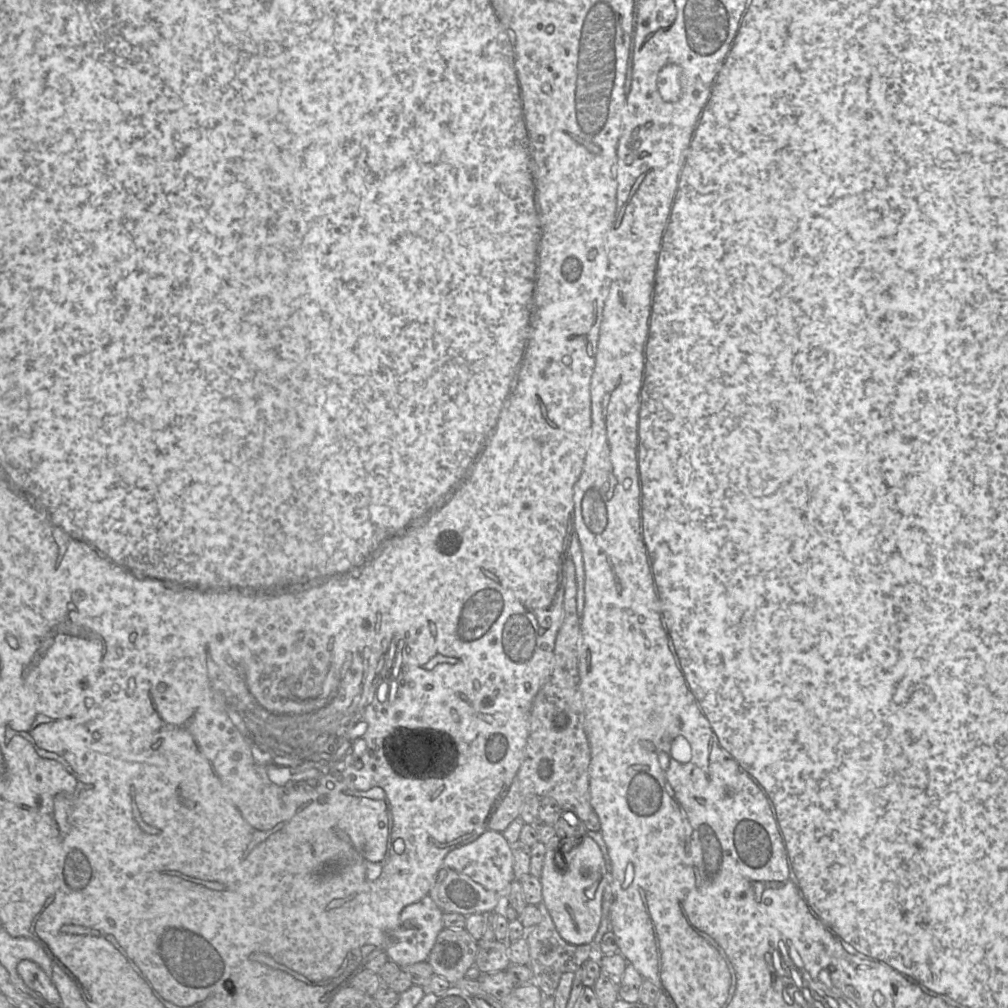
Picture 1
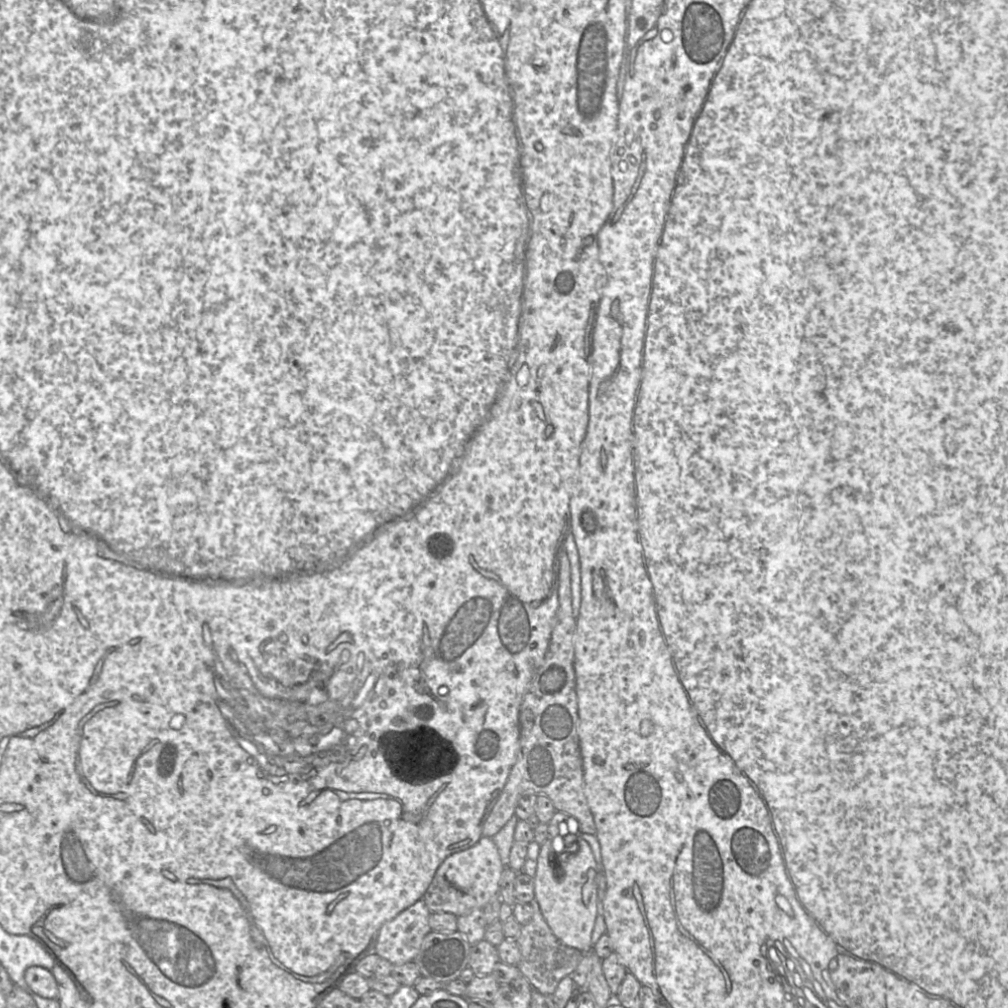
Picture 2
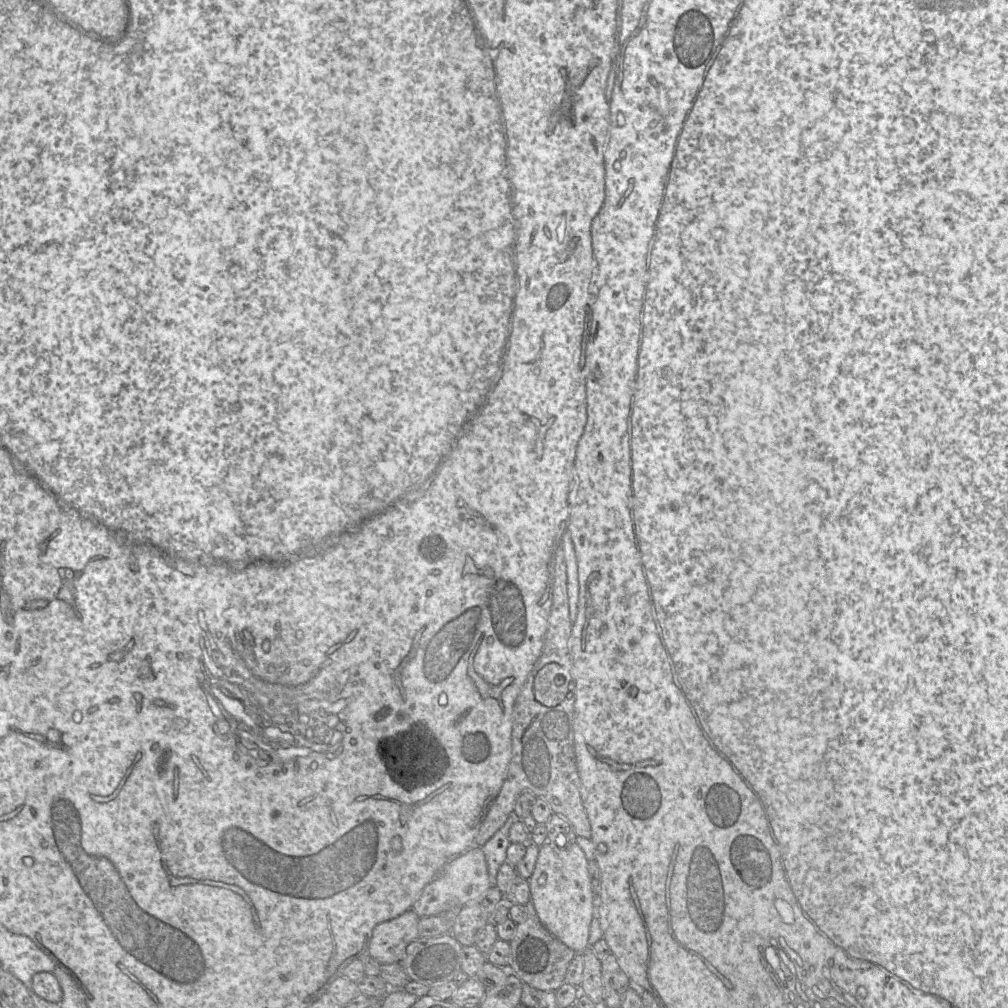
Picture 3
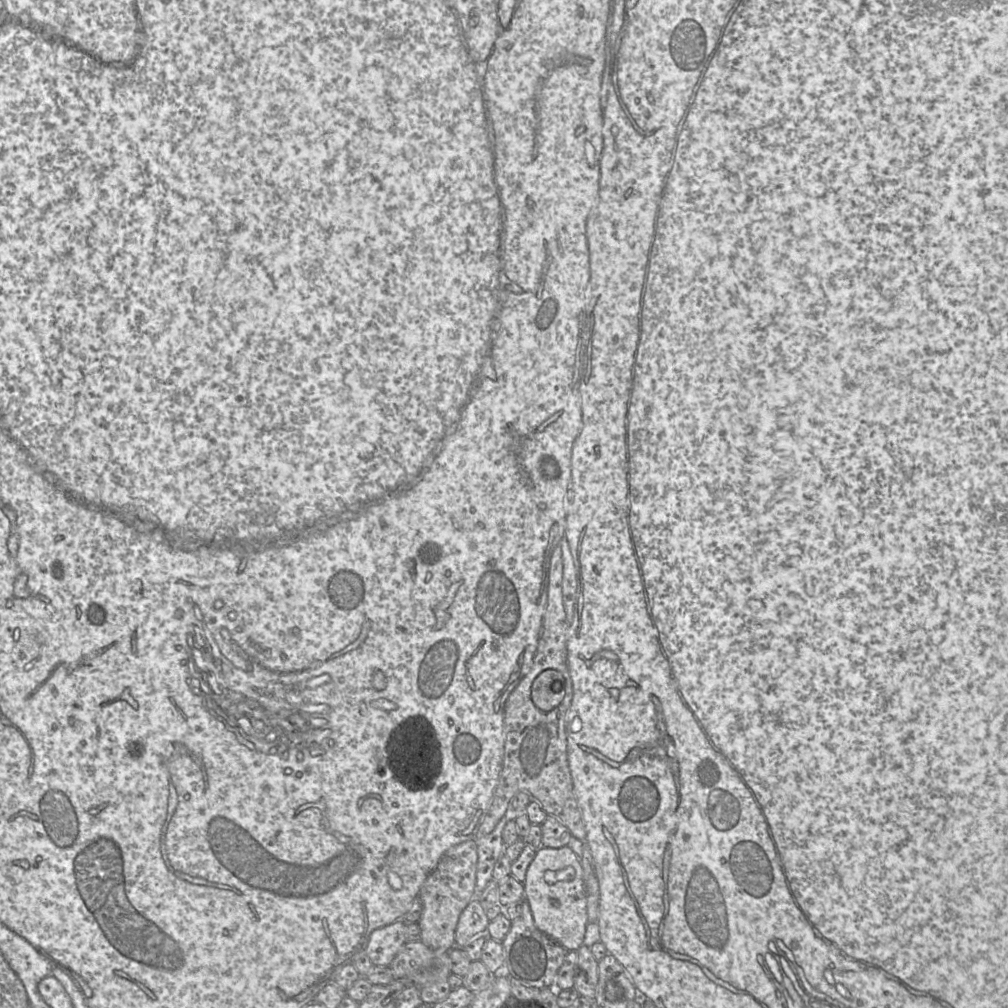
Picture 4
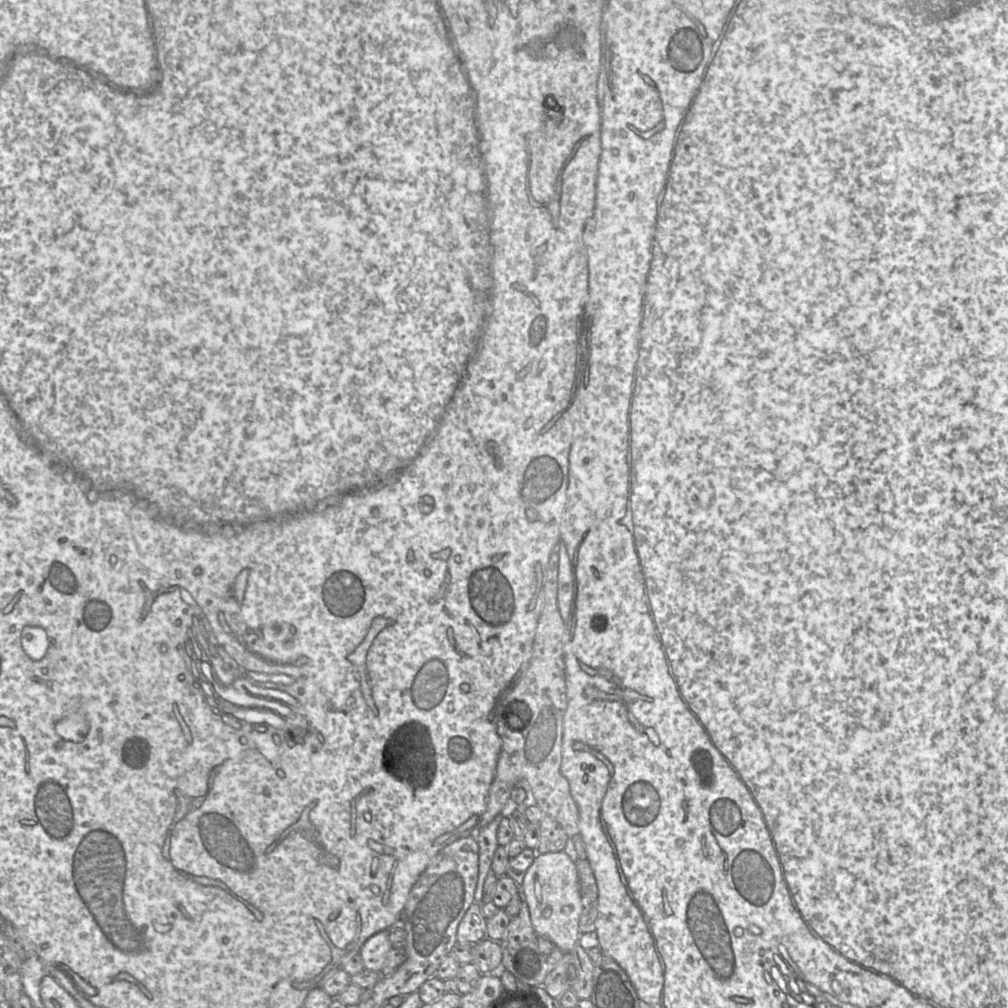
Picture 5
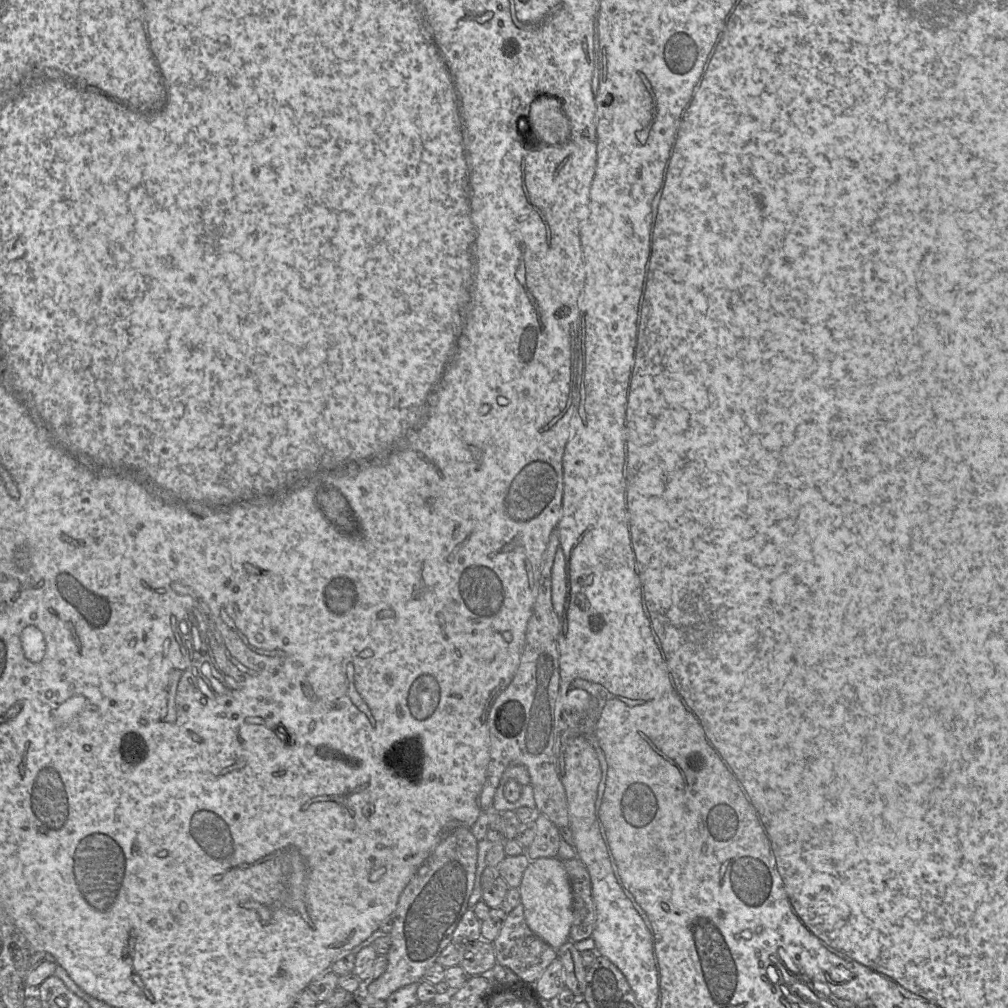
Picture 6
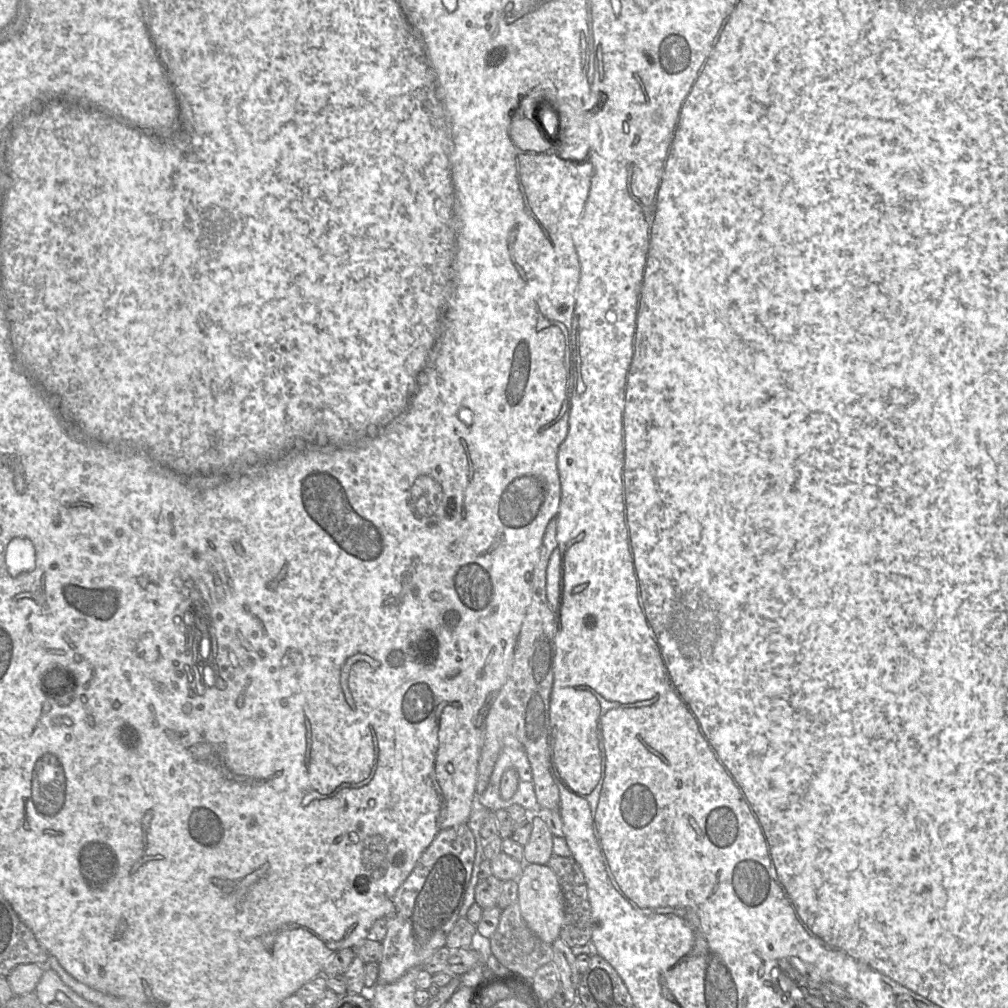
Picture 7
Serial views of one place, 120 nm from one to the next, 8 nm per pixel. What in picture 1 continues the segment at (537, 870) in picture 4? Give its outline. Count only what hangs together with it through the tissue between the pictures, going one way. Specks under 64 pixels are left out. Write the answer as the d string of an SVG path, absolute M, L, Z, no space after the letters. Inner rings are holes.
M554 836L545 845L540 882L542 885L542 903L547 908L559 935L569 944L583 945L593 941L601 921L601 903L603 890L607 885L606 864L597 843L589 836L568 837L561 841Z

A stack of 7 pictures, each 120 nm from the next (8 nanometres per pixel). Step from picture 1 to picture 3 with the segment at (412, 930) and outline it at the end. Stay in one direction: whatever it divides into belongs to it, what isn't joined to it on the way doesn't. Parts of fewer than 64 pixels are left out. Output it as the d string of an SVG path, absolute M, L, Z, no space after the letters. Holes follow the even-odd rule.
M409 909L400 916L377 924L368 944L367 954L379 964L398 963L407 946L419 938L420 917Z

